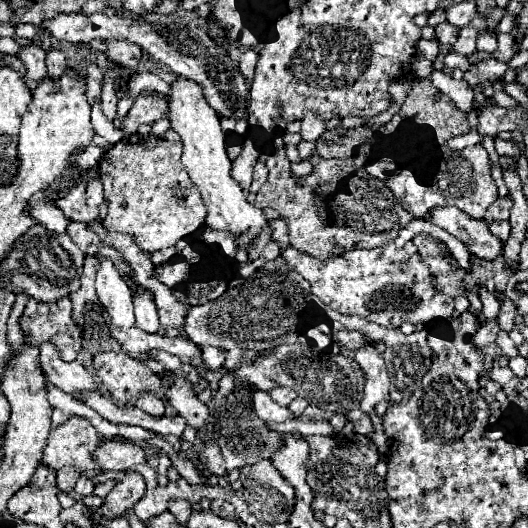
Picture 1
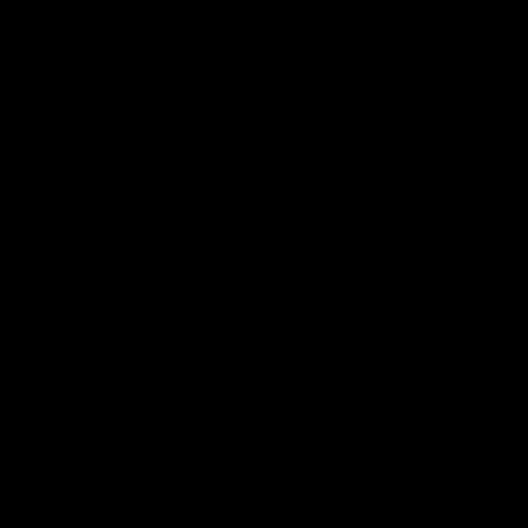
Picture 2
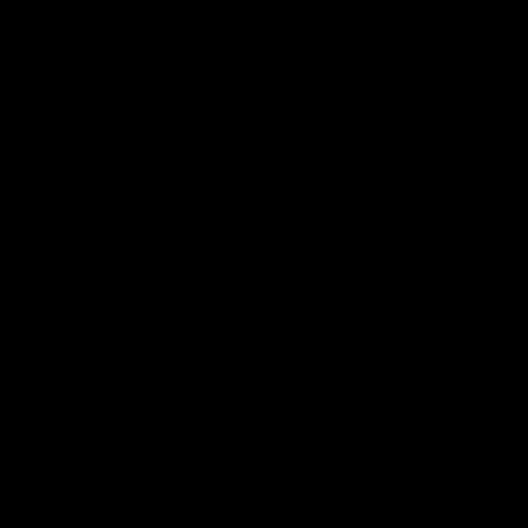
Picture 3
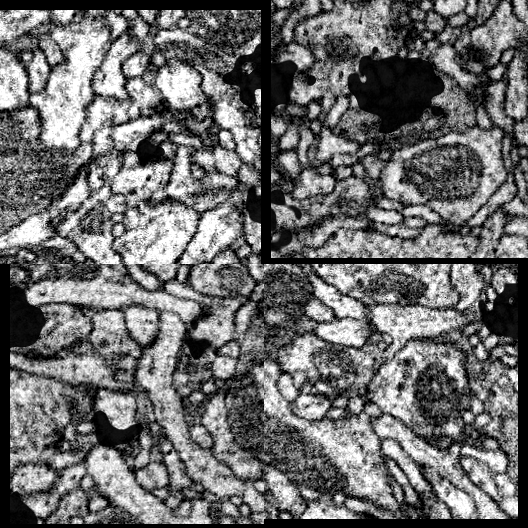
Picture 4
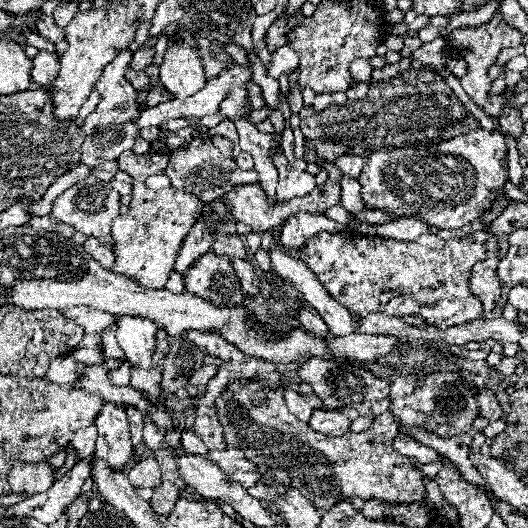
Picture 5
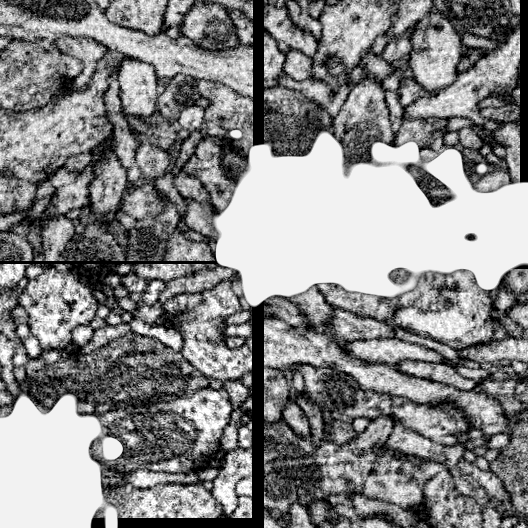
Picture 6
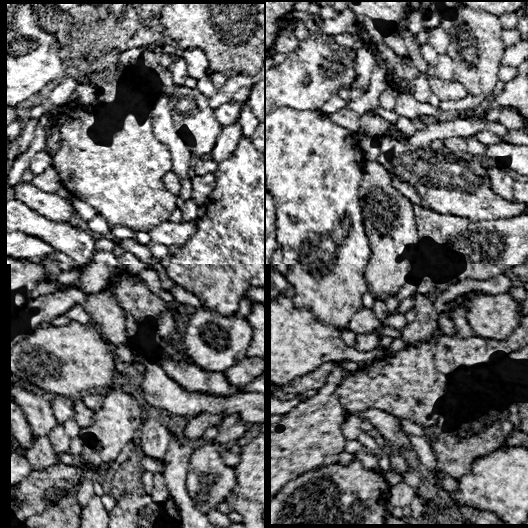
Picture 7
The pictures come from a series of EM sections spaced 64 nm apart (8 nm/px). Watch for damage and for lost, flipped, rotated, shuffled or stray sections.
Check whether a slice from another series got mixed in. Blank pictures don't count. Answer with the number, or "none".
7

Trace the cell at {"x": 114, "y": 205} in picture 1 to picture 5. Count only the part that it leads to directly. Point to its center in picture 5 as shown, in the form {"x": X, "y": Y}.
{"x": 147, "y": 240}

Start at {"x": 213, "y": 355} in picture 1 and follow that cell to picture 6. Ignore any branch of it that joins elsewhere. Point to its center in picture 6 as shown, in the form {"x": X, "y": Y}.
{"x": 192, "y": 119}

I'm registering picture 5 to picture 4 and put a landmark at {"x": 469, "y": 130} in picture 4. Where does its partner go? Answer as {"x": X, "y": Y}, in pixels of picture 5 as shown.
{"x": 464, "y": 134}

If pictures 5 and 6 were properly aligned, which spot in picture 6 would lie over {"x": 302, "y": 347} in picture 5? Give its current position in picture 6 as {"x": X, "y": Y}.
{"x": 290, "y": 348}

